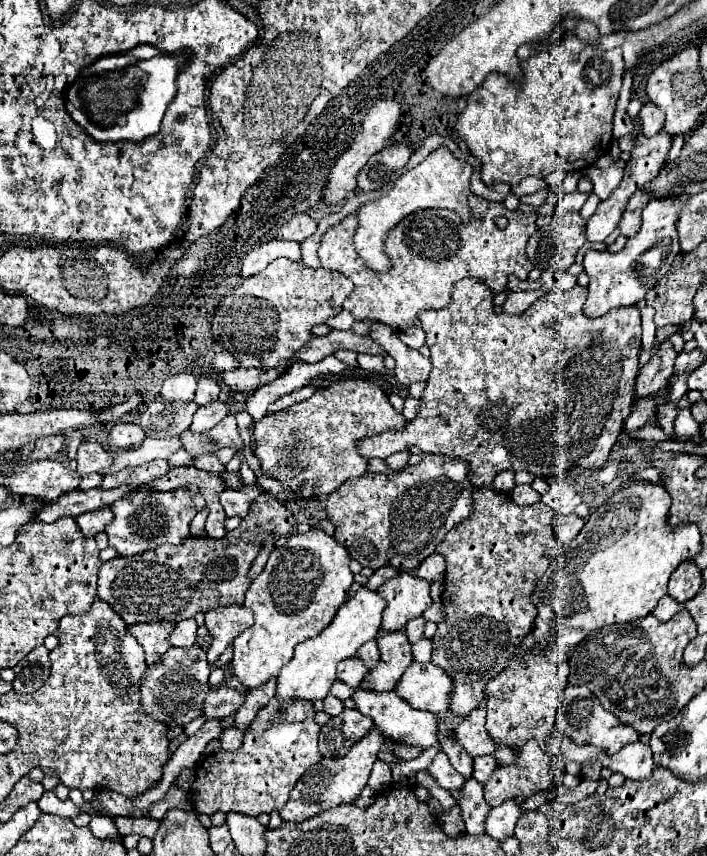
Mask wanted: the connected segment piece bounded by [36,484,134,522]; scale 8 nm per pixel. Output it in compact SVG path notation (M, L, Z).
M126 484L112 488L112 490L100 490L100 488L74 490L74 492L64 494L58 502L42 508L36 514L36 520L54 522L62 516L80 516L84 512L92 512L92 510L98 510L98 508L110 508L116 500L130 496L132 490L134 490L134 486L126 486Z

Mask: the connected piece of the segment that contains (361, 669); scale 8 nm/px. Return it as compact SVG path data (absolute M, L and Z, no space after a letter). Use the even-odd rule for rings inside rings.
M358 656L348 658L348 660L342 660L338 664L338 678L344 684L352 686L352 688L360 686L360 682L366 678L366 674L368 674L368 668L364 666L364 662Z

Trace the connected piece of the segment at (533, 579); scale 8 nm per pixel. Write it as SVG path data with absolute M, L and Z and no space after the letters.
M476 488L472 492L472 500L472 516L462 524L454 526L446 534L444 542L436 548L436 552L446 558L446 576L442 592L446 620L438 624L438 630L432 638L432 662L440 666L448 676L452 676L456 686L452 692L450 710L462 716L466 716L482 702L486 682L504 668L508 656L532 630L534 618L538 614L532 602L534 586L548 570L550 562L562 554L562 546L558 544L552 532L552 510L546 504L536 502L532 506L518 506L510 494L502 494L492 488Z

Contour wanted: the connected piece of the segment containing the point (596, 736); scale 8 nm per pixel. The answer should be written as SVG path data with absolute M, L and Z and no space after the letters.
M568 684L564 690L564 700L560 704L556 730L560 734L566 734L568 738L572 738L576 744L594 744L598 748L604 748L610 754L624 748L624 744L638 742L638 732L634 728L624 726L612 712L606 712L602 708L602 704L596 700L596 696L592 696L592 692L588 692L588 688L572 686L572 684Z

